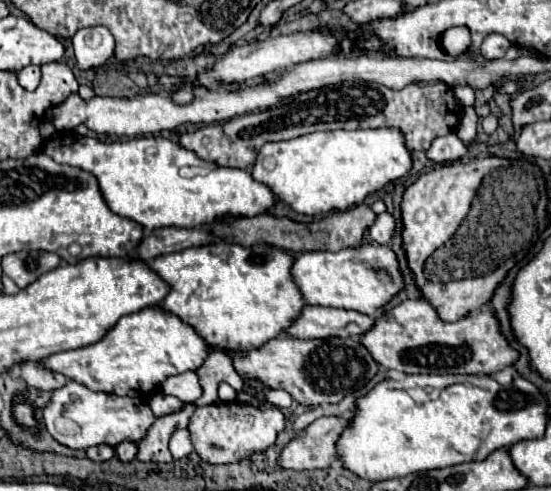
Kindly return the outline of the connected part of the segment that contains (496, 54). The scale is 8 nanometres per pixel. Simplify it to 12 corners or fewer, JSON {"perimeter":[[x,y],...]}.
{"perimeter":[[497,33],[487,35],[481,53],[483,57],[503,59],[513,43]]}

